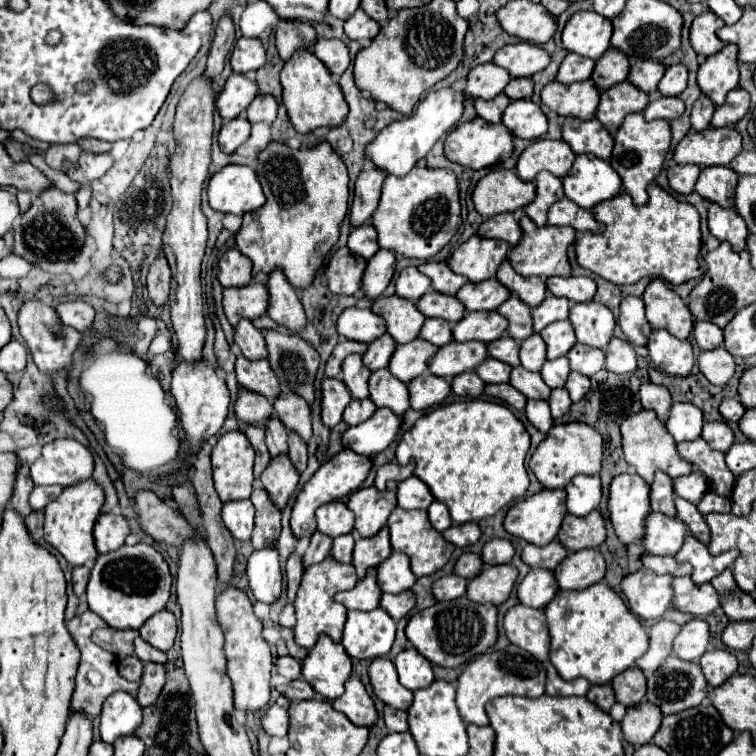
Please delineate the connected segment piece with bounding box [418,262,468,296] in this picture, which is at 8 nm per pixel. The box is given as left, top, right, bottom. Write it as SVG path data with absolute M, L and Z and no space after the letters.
M424 262L418 266L418 270L432 280L432 288L442 294L454 296L468 280L466 276L454 274L446 262Z

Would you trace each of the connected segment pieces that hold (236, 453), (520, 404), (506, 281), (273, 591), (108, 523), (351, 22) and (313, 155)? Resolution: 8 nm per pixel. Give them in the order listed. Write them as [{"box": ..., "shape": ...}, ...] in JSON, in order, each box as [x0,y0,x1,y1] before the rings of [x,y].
[{"box":[212,430,254,502],"shape":[[[242,430],[226,432],[212,448],[214,486],[222,502],[244,500],[252,494],[254,448]]]},{"box":[484,384,526,410],"shape":[[[486,384],[484,392],[486,392],[486,396],[500,400],[500,402],[512,406],[514,410],[524,410],[526,398],[520,396],[520,392],[516,392],[516,388],[512,388],[510,384]]]},{"box":[496,262,546,308],"shape":[[[508,262],[498,268],[496,280],[514,292],[526,306],[536,308],[546,298],[546,284],[542,278],[524,278]]]},{"box":[246,544,282,602],"shape":[[[274,544],[254,550],[248,558],[246,568],[252,592],[260,602],[274,602],[282,590],[282,572],[280,572],[280,554]]]},{"box":[94,514,130,554],"shape":[[[100,514],[94,526],[94,544],[98,554],[108,554],[112,550],[118,550],[124,544],[128,534],[130,534],[130,528],[124,516]]]},{"box":[344,10,380,40],"shape":[[[356,10],[344,22],[344,32],[350,40],[372,40],[380,32],[380,24],[372,20],[368,14],[364,14],[362,10]]]},{"box":[236,140,348,288],"shape":[[[274,140],[258,154],[256,176],[266,194],[266,204],[254,212],[244,214],[242,228],[236,234],[238,250],[252,260],[252,264],[254,264],[252,274],[258,274],[258,272],[270,274],[274,268],[282,268],[288,282],[294,288],[306,288],[308,282],[312,282],[312,276],[316,274],[316,270],[322,266],[324,256],[336,244],[340,224],[348,210],[346,166],[328,142],[320,142],[318,146],[314,146],[310,150],[294,150],[288,144]]]}]

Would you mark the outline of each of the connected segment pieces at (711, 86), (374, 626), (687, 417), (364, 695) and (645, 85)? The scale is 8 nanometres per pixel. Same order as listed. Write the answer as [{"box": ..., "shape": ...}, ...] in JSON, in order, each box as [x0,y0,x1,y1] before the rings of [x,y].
[{"box":[698,44,738,106],"shape":[[[734,44],[706,58],[698,68],[698,86],[716,106],[722,106],[726,94],[738,88],[738,48]]]},{"box":[342,608,396,658],"shape":[[[384,608],[370,612],[348,612],[342,644],[352,658],[386,656],[392,648],[396,624]]]},{"box":[666,402,702,442],"shape":[[[676,402],[670,408],[670,416],[666,420],[666,430],[672,434],[676,442],[696,440],[702,432],[702,410],[690,402]]]},{"box":[332,678,378,728],"shape":[[[348,678],[344,686],[346,686],[346,692],[340,698],[336,698],[332,706],[338,712],[346,714],[348,720],[356,726],[366,726],[366,728],[374,726],[378,720],[378,714],[364,684],[358,678]]]},{"box":[628,60,664,94],"shape":[[[640,60],[630,68],[628,82],[632,82],[636,88],[640,88],[646,94],[656,92],[656,86],[660,78],[664,76],[664,64],[654,62],[654,60]]]}]

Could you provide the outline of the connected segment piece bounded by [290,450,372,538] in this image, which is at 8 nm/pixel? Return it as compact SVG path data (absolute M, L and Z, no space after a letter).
M338 452L334 458L324 462L318 472L304 484L302 492L298 494L296 502L292 504L292 516L290 516L290 528L296 538L310 538L316 532L316 520L314 520L314 510L322 504L328 504L332 500L342 500L354 490L360 488L364 478L368 476L372 468L372 460L360 460L360 456L352 456L352 452Z

